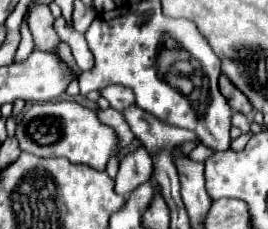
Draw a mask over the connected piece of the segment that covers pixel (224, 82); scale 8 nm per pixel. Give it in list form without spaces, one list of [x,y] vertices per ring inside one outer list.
[[[220,77],[220,93],[226,97],[226,101],[230,103],[230,107],[234,109],[234,111],[240,111],[240,113],[244,113],[244,115],[252,115],[252,103],[248,101],[248,97],[244,97],[234,85],[232,85],[232,81],[228,81],[228,77]]]

